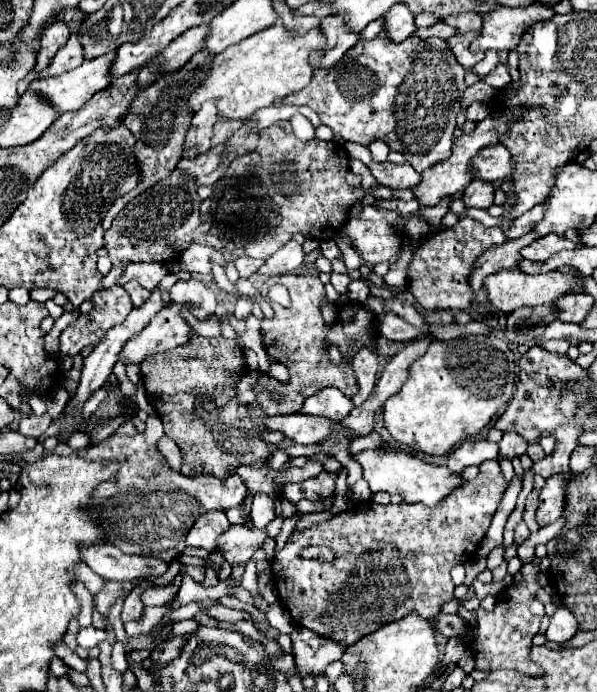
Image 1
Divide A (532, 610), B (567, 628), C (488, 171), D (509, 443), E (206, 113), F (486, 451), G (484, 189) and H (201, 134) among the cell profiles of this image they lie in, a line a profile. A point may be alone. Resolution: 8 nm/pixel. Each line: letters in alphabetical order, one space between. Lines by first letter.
A
B
C
D
E H
F
G

